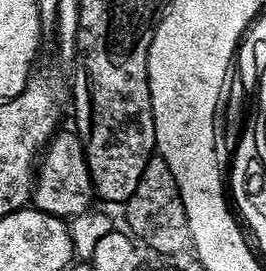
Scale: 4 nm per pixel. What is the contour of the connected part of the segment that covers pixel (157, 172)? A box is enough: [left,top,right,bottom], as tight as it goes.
[124,156,191,254]

